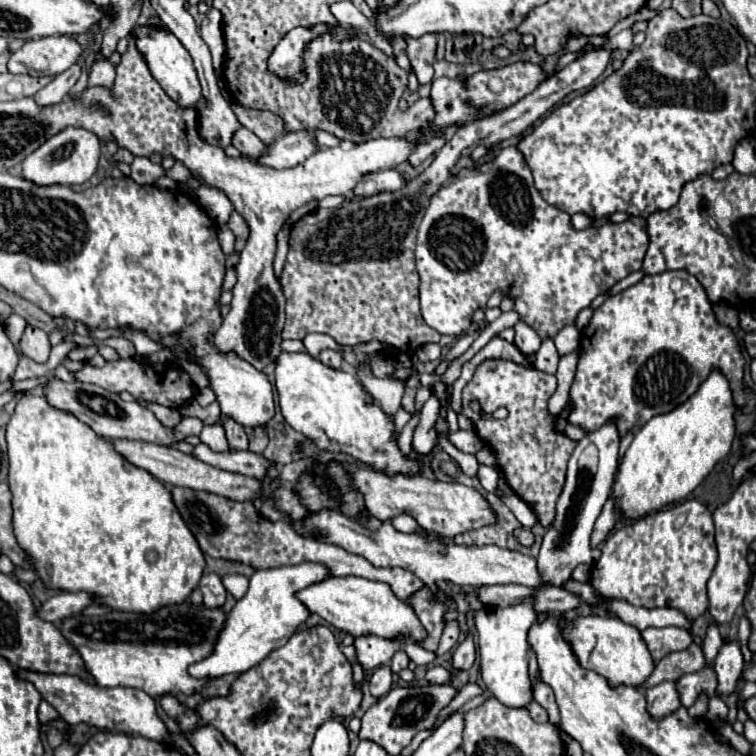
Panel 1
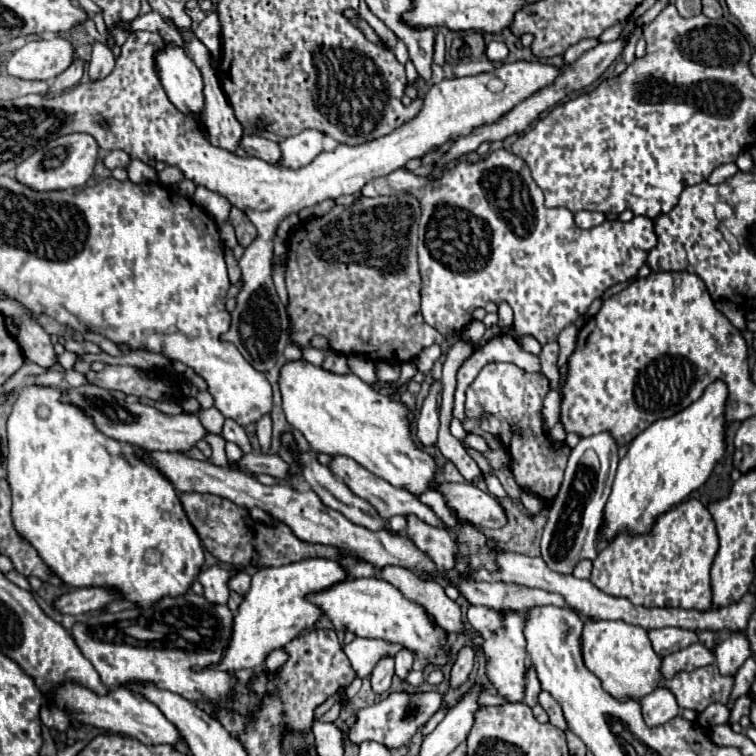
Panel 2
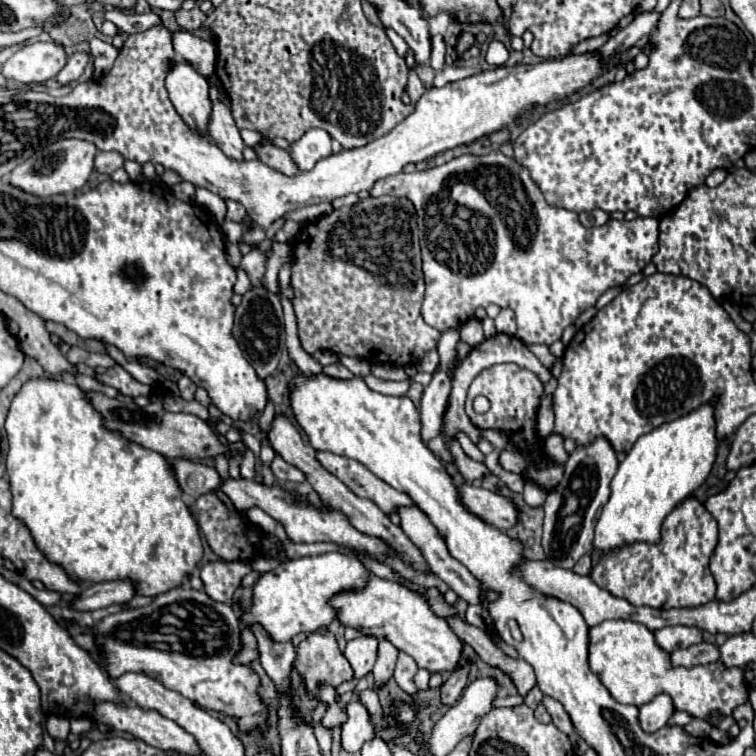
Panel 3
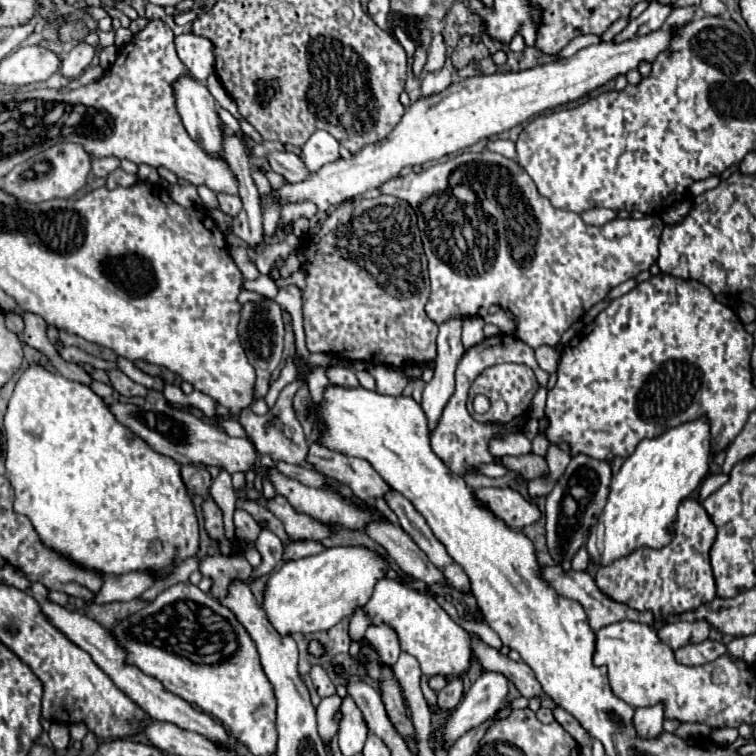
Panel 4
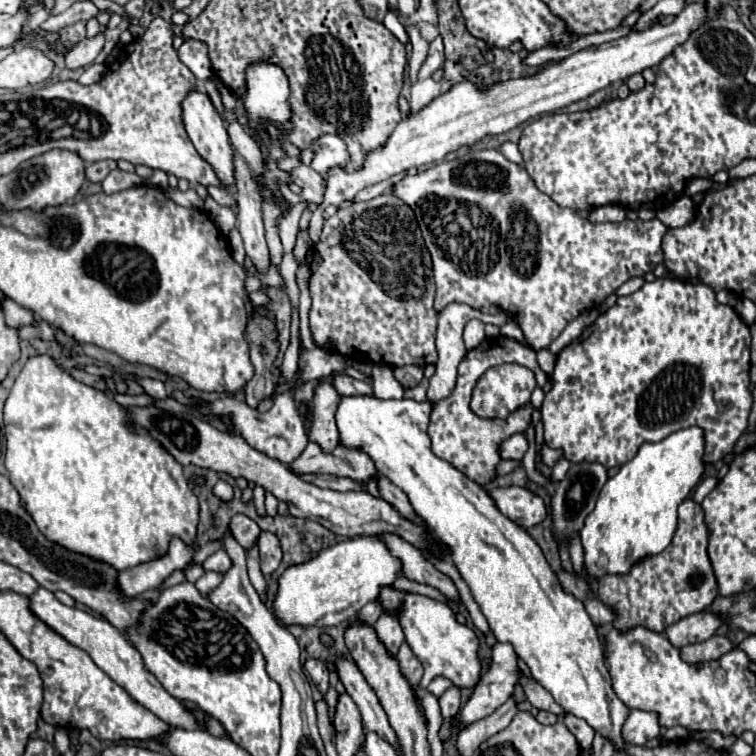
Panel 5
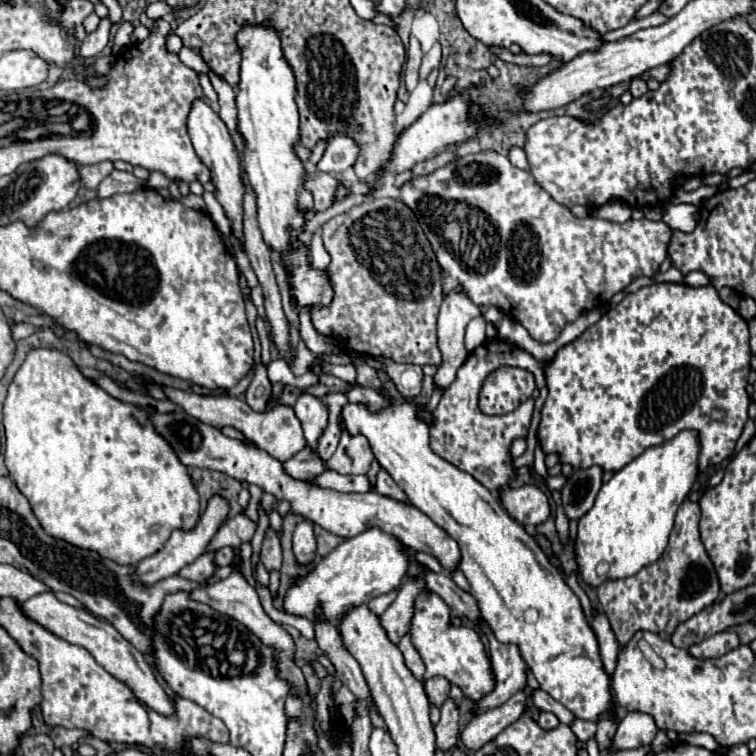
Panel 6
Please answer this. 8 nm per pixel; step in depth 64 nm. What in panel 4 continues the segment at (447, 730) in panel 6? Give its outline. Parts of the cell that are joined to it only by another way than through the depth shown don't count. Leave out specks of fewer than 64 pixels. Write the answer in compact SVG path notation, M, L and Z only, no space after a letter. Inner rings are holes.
M452 678L440 692L438 692L438 706L444 710L454 710L462 698L462 678Z

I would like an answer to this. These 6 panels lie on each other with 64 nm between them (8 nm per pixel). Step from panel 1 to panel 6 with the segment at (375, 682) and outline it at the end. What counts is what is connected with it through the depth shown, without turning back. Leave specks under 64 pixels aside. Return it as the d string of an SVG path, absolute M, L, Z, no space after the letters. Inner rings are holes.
M406 580L396 596L396 600L388 606L388 610L380 616L380 626L386 630L388 638L398 644L400 638L408 632L412 618L414 598L424 590L422 580Z

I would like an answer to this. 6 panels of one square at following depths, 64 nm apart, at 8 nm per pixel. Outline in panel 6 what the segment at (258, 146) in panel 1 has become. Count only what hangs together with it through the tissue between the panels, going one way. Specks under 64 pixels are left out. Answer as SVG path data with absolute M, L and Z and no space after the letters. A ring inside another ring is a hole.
M306 170L306 182L302 182L302 188L306 188L312 198L314 198L314 207L306 215L306 221L309 221L316 212L324 211L334 200L334 190L336 190L336 178L330 174L322 174L318 170Z

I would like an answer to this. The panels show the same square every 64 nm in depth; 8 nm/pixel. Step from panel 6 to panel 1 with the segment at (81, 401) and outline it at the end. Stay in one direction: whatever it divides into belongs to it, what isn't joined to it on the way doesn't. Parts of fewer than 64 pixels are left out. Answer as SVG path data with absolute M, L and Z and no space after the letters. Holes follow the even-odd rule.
M24 394L22 400L16 406L16 412L10 420L10 424L6 427L7 453L10 456L10 474L8 474L8 484L12 490L12 508L14 508L14 536L20 544L20 548L26 554L26 560L34 566L34 572L38 574L38 578L44 582L44 586L48 590L62 590L62 592L86 592L92 596L94 604L98 606L108 606L112 610L118 612L138 612L138 614L152 614L154 610L160 610L162 606L174 606L178 602L184 602L192 590L198 586L202 574L204 574L204 554L196 542L196 538L192 536L192 532L188 530L188 526L184 524L184 520L180 518L172 496L168 492L168 488L158 482L152 474L148 474L146 470L140 470L136 466L132 466L128 460L124 460L108 440L100 438L98 434L94 434L86 424L82 424L80 420L76 420L74 416L60 412L52 406L48 406L44 396L32 396L32 394Z

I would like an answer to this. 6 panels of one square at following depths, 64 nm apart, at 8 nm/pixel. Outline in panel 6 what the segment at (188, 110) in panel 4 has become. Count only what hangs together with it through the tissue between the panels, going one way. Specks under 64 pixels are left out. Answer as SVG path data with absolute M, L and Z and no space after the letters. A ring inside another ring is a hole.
M196 98L192 102L192 108L190 108L190 114L188 114L188 124L186 126L188 126L188 134L192 138L192 144L194 144L194 150L196 150L198 158L212 172L212 182L216 186L216 198L224 206L228 218L232 220L234 234L240 240L244 240L244 236L242 236L242 196L244 196L244 184L242 184L242 178L240 178L238 152L236 152L236 146L232 142L232 136L230 136L226 124L210 108L210 104L206 102L206 98Z

